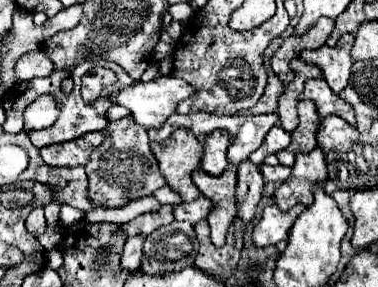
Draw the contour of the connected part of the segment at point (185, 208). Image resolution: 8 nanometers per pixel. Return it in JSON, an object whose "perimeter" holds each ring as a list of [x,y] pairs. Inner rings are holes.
{"perimeter":[[[198,197],[196,201],[174,205],[174,217],[178,221],[188,221],[192,225],[196,225],[202,219],[206,219],[210,215],[210,211],[212,211],[212,203],[206,197]]]}

